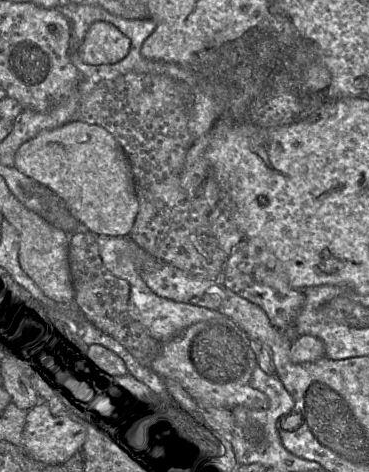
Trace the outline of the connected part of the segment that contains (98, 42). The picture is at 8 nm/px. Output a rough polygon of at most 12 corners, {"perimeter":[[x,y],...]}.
{"perimeter":[[97,21],[77,53],[88,65],[124,59],[130,40]]}

